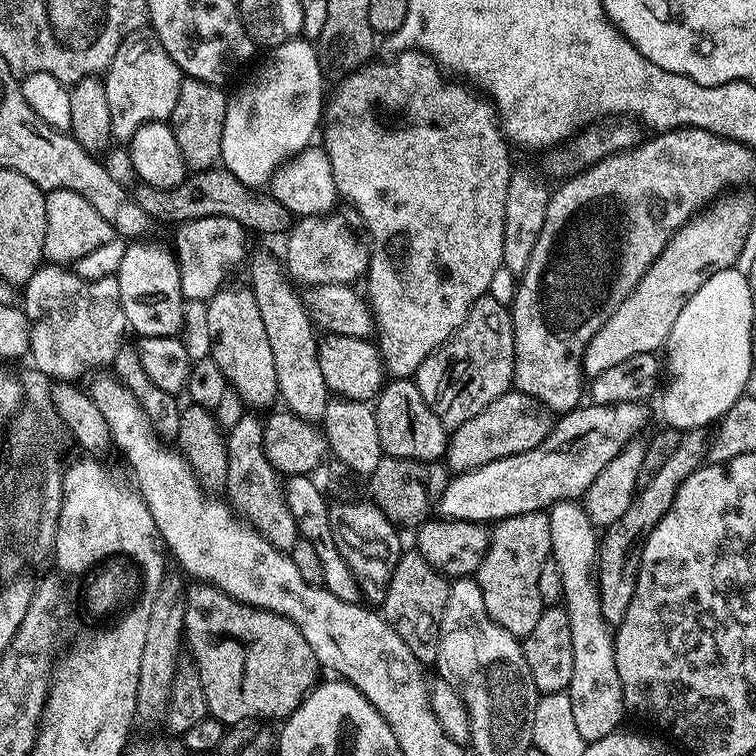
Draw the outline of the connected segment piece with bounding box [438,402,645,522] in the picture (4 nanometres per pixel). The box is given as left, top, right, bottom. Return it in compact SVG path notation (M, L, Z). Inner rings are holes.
M585 403L570 412L563 413L553 423L552 432L534 450L514 454L510 458L502 458L490 462L473 472L462 472L453 475L438 501L439 515L445 520L474 520L477 522L495 522L505 520L518 514L544 512L557 504L559 500L579 501L588 487L602 474L606 462L614 458L622 450L622 446L639 430L644 422L643 403L639 404L594 404Z

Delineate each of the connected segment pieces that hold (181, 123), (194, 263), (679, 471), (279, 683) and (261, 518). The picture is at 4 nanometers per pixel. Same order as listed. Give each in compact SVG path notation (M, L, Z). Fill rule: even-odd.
M184 78L180 81L178 102L174 102L170 123L174 138L178 138L178 150L182 150L182 158L188 163L189 169L207 170L221 163L222 126L226 126L229 101L224 91L223 87L201 80Z
M207 216L197 220L187 220L179 225L176 231L176 244L174 255L176 263L180 266L180 289L185 301L201 300L207 302L212 296L225 287L228 275L235 264L243 265L246 260L244 252L245 228L234 218L221 216Z
M685 431L680 438L678 450L670 456L669 461L662 466L662 470L655 472L647 481L648 488L641 487L638 495L632 499L630 510L622 514L612 524L603 529L598 540L596 562L594 565L594 579L596 593L600 599L600 614L609 626L618 626L626 618L626 610L630 606L630 598L634 598L636 589L636 569L638 567L638 549L652 527L661 520L678 486L682 484L691 472L701 467L706 458L706 436L703 431Z
M203 582L189 583L184 598L184 638L186 652L196 663L196 676L200 679L200 692L204 695L207 715L231 726L243 720L283 721L304 700L317 683L318 665L314 650L298 630L294 621L274 614L265 608L255 608L228 596L221 588Z
M246 414L238 418L238 423L227 429L228 465L223 487L228 488L226 498L252 527L266 538L274 547L291 550L298 538L294 514L290 514L290 506L286 502L284 484L279 472L270 466L264 449L264 420L261 417Z

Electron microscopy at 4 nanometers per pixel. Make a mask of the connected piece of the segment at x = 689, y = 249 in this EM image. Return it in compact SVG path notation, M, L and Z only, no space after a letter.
M719 204L707 214L694 216L672 237L660 257L648 267L636 289L625 298L622 306L618 306L618 310L614 310L614 314L610 314L598 334L590 338L582 359L585 377L603 374L605 370L618 366L618 362L634 358L634 354L659 353L665 347L679 311L691 295L708 276L723 268L731 268L739 261L750 217L740 204Z

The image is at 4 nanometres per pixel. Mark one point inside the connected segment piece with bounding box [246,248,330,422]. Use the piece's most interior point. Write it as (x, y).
(294, 343)

